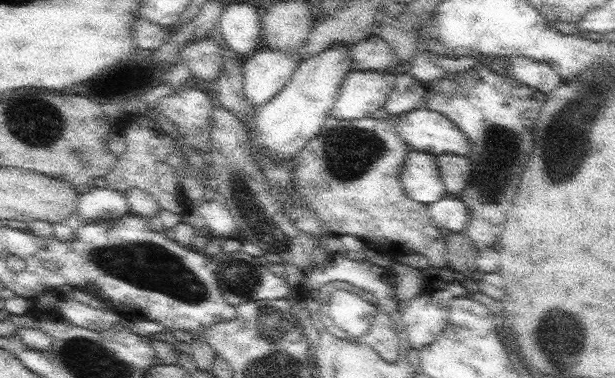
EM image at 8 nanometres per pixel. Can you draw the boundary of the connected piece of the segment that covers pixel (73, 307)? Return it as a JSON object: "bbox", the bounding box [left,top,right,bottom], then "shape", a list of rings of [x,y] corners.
{"bbox":[57,298,119,332],"shape":[[[69,298],[60,299],[57,307],[60,313],[65,318],[69,318],[73,324],[99,332],[109,330],[119,320],[119,314],[115,314],[111,310],[103,312],[103,310],[91,308],[87,304],[81,304],[81,302]]]}

